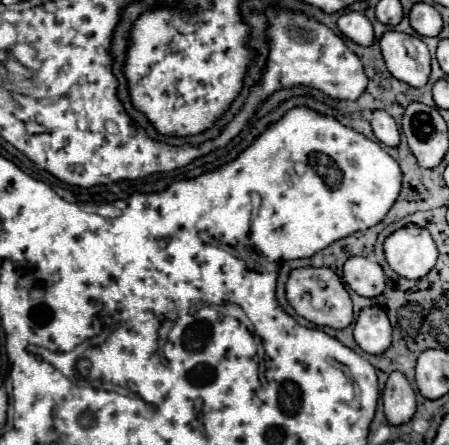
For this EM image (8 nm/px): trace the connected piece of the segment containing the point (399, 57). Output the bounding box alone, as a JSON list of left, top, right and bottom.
[378,30,430,88]

